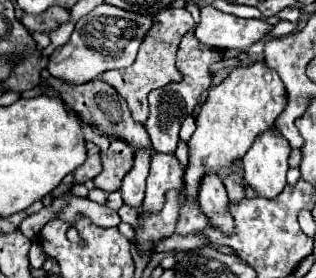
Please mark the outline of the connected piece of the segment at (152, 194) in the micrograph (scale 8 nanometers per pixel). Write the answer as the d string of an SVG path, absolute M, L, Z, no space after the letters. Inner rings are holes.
M154 152L150 160L150 176L148 176L142 210L158 212L164 206L164 192L168 192L170 188L180 188L182 176L184 176L184 170L176 154Z

